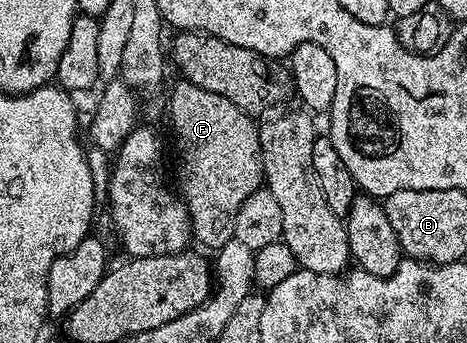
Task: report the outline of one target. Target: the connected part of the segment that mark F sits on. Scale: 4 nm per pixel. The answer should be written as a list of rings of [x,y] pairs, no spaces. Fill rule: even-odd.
[[[180,82],[173,88],[173,93],[169,96],[169,124],[173,127],[173,136],[177,139],[177,156],[181,159],[181,188],[179,187],[179,196],[184,201],[186,209],[189,212],[190,226],[192,228],[192,239],[194,241],[206,244],[210,250],[221,248],[226,242],[233,239],[233,227],[235,226],[235,214],[243,202],[255,192],[257,188],[262,187],[265,167],[261,161],[261,147],[259,146],[259,134],[257,133],[258,125],[254,117],[248,116],[235,102],[223,98],[223,94],[213,94],[211,90],[205,90],[188,82]]]

